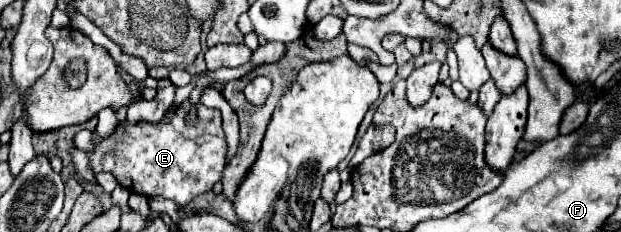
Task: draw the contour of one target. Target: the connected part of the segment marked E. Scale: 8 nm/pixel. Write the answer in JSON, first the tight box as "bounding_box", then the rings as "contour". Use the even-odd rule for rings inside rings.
{"bounding_box":[87,100,227,206],"contour":[[[185,100],[167,120],[137,124],[123,120],[107,138],[101,138],[93,130],[93,150],[87,154],[93,172],[111,172],[123,188],[147,198],[163,196],[179,206],[187,206],[195,196],[209,192],[221,180],[225,168],[227,144],[221,128],[221,112],[197,104],[199,122],[187,126],[185,114],[189,110],[191,102]]]}

